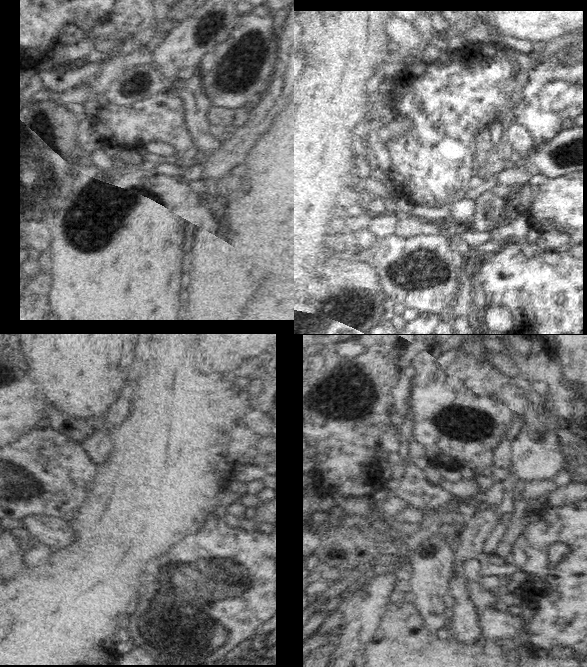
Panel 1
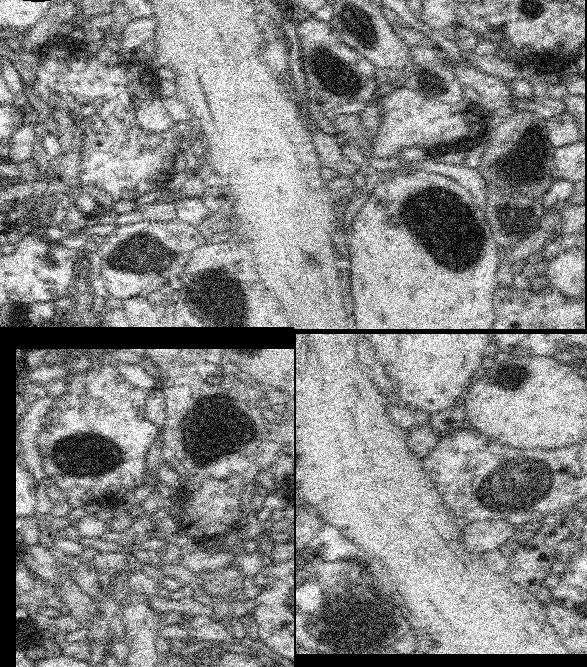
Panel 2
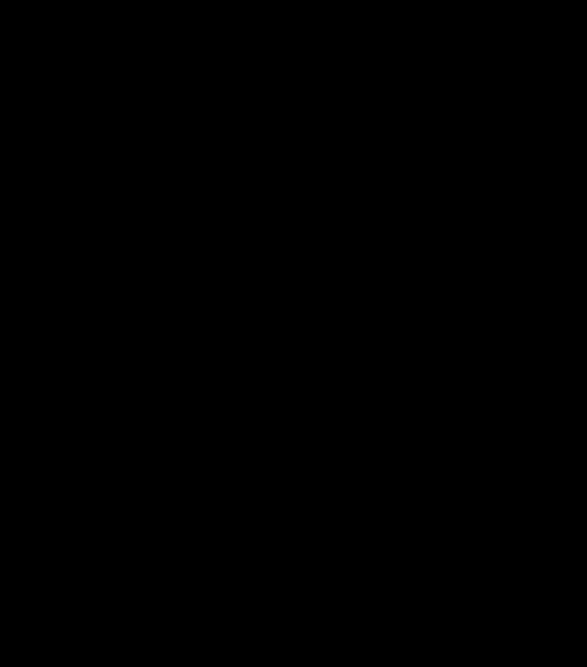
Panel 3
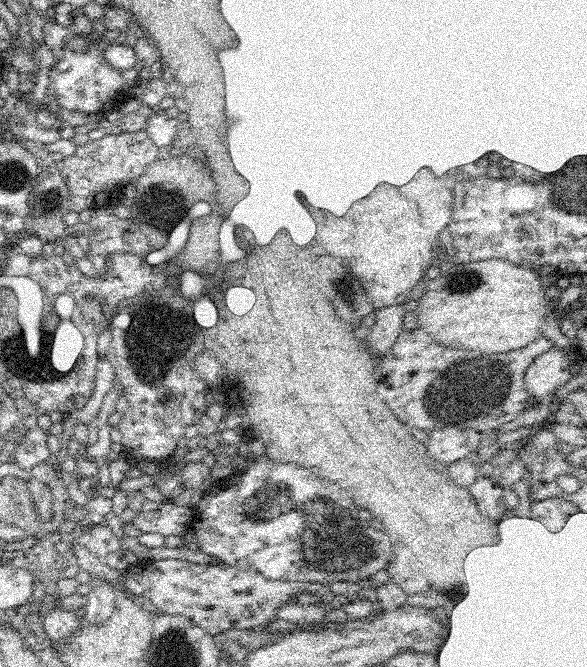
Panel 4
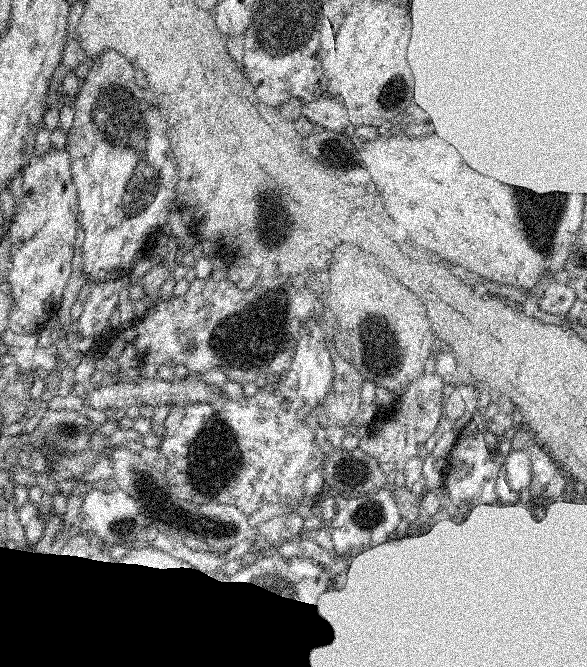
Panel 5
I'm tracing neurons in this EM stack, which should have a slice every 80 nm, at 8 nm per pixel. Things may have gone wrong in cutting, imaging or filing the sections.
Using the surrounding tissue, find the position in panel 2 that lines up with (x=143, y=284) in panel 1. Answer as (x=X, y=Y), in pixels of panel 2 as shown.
(x=398, y=308)

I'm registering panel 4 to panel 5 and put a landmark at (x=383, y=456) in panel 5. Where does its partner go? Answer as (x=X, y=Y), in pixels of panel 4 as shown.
(x=73, y=181)

